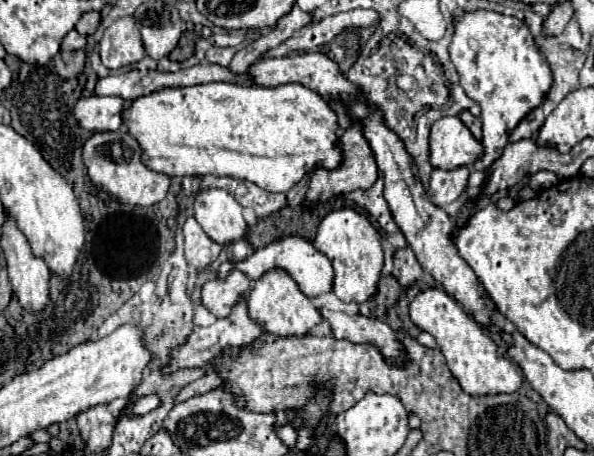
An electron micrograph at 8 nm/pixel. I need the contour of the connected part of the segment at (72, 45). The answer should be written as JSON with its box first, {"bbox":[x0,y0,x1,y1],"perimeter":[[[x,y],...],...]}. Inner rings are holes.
{"bbox":[61,30,87,50],"perimeter":[[[71,30],[65,38],[63,38],[63,44],[61,44],[61,50],[81,50],[85,48],[87,40],[77,32],[77,30]]]}

